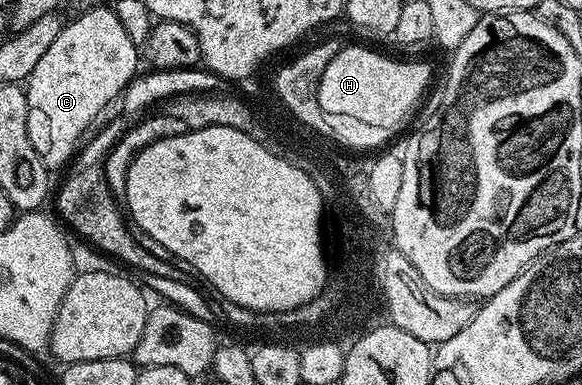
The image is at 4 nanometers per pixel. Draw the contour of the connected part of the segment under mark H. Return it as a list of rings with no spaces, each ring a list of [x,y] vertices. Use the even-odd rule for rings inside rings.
[[[340,46],[339,52],[333,57],[334,63],[327,68],[322,85],[323,106],[328,111],[344,111],[356,115],[368,123],[390,124],[396,119],[410,118],[411,110],[419,103],[419,98],[427,91],[427,82],[431,79],[431,71],[423,63],[406,63],[403,59],[390,59],[379,51],[370,51],[367,47]]]

